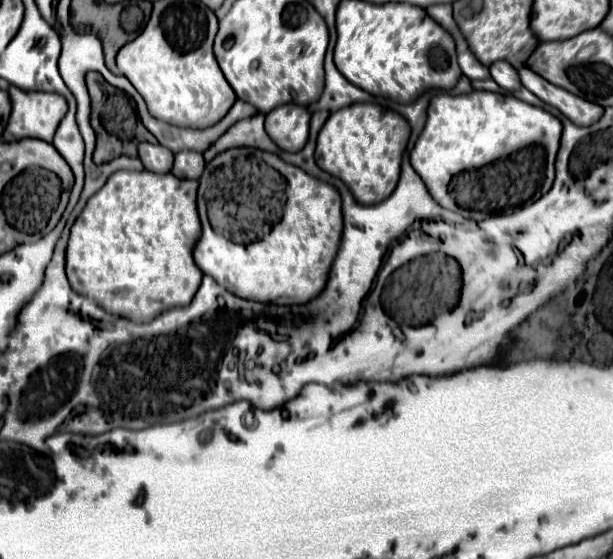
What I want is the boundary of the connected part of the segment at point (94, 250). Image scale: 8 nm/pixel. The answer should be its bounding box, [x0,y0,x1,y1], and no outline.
[66,171,202,323]

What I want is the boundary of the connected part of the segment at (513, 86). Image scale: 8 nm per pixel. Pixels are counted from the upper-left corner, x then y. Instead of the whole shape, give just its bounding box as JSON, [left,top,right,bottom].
[490,61,522,91]

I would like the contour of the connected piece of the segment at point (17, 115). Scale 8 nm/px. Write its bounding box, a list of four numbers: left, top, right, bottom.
[4,85,66,143]

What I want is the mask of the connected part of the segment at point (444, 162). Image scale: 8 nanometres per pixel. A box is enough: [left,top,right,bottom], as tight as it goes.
[410,91,562,219]

